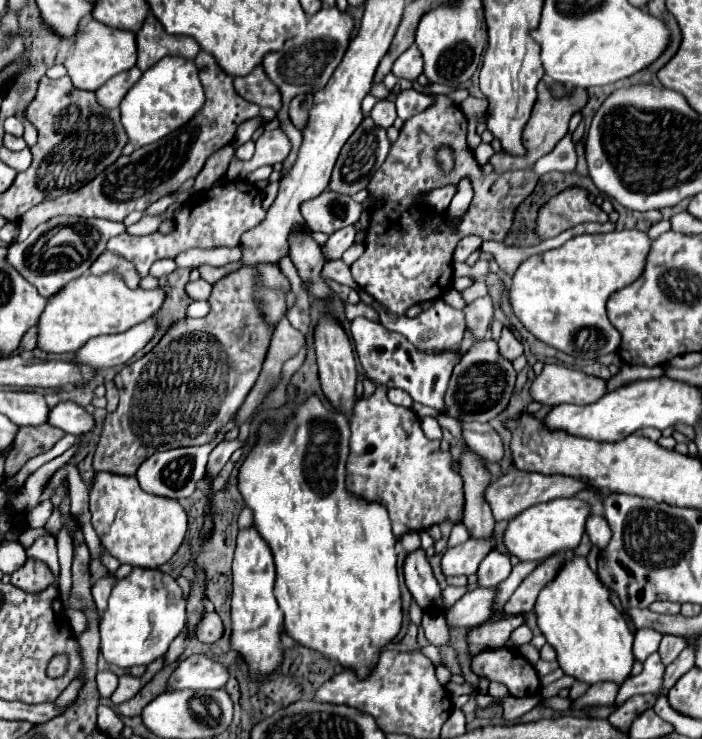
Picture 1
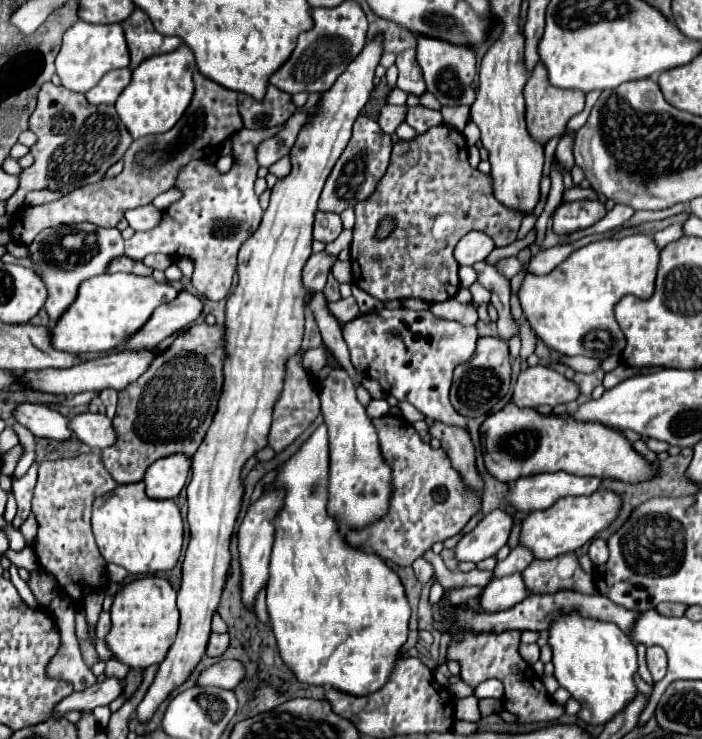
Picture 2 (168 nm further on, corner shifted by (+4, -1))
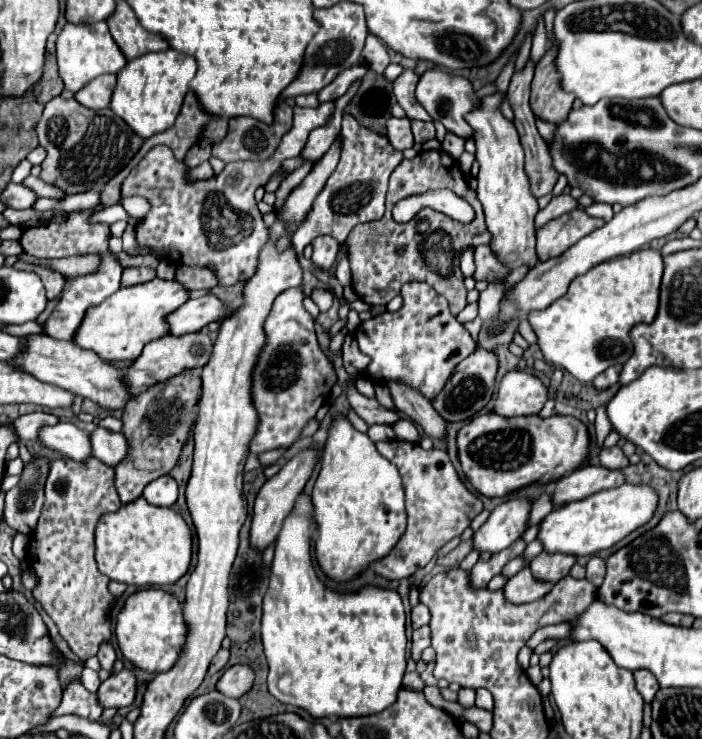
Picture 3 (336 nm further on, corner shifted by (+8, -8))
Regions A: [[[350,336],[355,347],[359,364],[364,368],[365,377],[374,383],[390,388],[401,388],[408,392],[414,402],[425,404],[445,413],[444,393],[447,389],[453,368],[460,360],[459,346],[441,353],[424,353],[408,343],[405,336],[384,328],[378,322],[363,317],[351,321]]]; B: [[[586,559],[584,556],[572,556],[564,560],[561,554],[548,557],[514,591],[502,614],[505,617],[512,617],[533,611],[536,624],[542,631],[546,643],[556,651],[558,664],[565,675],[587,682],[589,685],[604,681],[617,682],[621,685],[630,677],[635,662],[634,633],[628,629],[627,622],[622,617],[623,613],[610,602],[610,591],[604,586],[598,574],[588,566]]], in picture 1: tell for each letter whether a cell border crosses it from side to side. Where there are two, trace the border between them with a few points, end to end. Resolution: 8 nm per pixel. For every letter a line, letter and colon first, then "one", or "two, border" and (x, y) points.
A: one
B: two, border (563, 559), (553, 577), (536, 596), (533, 610)

